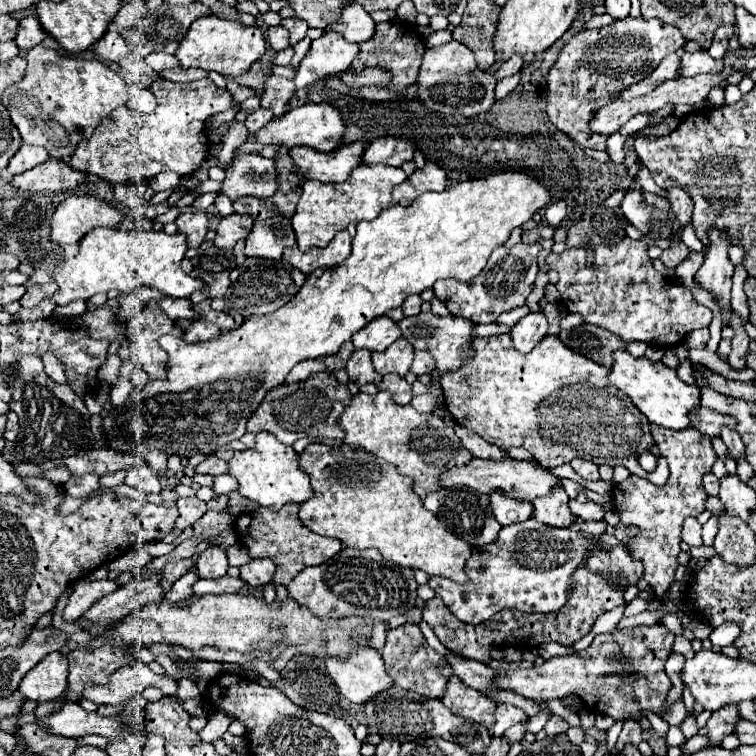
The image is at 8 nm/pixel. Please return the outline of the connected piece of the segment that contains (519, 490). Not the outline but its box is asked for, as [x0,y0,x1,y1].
[442,458,560,502]

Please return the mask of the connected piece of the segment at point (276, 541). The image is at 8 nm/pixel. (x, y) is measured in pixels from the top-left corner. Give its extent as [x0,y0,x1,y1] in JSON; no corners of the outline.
[234,504,342,584]

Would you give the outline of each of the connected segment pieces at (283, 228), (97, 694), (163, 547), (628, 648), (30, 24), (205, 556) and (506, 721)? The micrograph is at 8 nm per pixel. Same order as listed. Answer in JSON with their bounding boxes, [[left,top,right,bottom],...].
[[246,216,296,260],[84,662,178,706],[146,541,176,558],[496,624,686,726],[16,16,46,56],[196,547,228,578],[492,704,528,736]]

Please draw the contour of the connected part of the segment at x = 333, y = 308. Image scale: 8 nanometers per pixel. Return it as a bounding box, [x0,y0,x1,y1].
[104,172,552,458]

